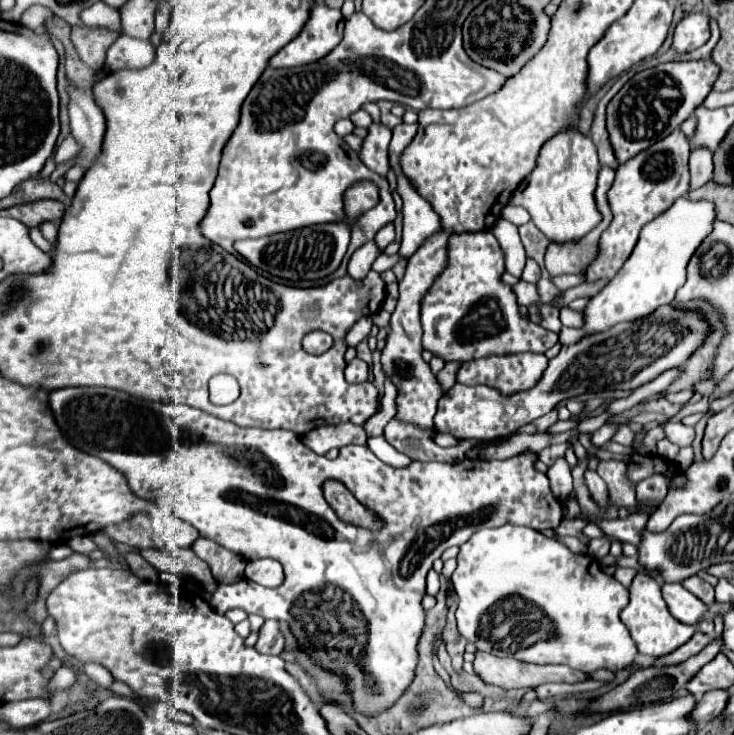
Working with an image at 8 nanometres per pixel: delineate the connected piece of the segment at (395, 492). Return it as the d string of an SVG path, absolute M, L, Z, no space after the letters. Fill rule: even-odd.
M65 387L65 389L55 389L49 395L49 405L53 409L53 415L57 419L57 425L63 431L63 435L75 447L79 447L81 451L97 455L103 461L107 461L109 465L113 465L117 471L121 471L127 477L127 483L135 491L135 495L139 495L141 499L147 499L147 501L151 501L151 497L155 497L155 499L169 499L173 509L175 509L175 515L179 519L191 523L203 537L223 545L229 551L241 553L246 560L256 559L256 557L257 559L271 557L275 561L281 561L281 565L285 569L283 585L277 587L277 589L269 589L269 595L261 595L261 599L257 599L257 611L253 611L253 613L257 613L257 615L261 615L265 619L287 621L291 631L295 633L295 637L299 637L301 649L307 655L317 659L321 665L333 669L335 673L341 673L341 675L347 677L351 695L355 699L355 707L361 713L365 713L365 715L375 715L375 713L387 709L405 691L405 687L409 687L409 683L415 677L417 641L419 641L423 625L425 625L425 611L421 607L421 599L425 597L425 577L427 577L433 561L439 559L445 549L449 549L451 545L465 543L481 527L501 527L505 523L511 523L511 525L523 525L523 527L531 527L535 531L543 531L543 529L557 529L559 523L561 523L559 499L551 493L551 489L547 485L547 475L535 471L533 463L535 463L537 455L533 455L533 453L523 453L523 455L517 455L517 457L511 457L511 459L505 459L505 461L481 461L481 459L463 459L459 463L421 463L421 461L415 461L413 465L409 465L405 469L395 469L395 467L383 463L381 459L377 459L373 455L373 451L369 447L365 447L365 445L345 445L345 447L339 449L339 457L331 461L327 457L315 455L291 431L283 431L283 429L279 429L279 431L245 429L245 427L237 427L237 425L233 425L229 421L223 421L223 419L219 419L215 415L209 415L205 411L199 411L199 409L193 409L193 407L187 407L187 405L145 401L145 399L133 397L133 395L125 393L125 391L109 389L109 387ZM327 479L341 481L349 491L353 491L357 501L361 505L365 505L367 509L371 509L381 521L385 521L385 525L379 531L369 531L369 529L363 529L363 527L357 527L357 525L341 521L335 515L335 511L331 509L331 505L325 501L325 497L323 497L323 483Z

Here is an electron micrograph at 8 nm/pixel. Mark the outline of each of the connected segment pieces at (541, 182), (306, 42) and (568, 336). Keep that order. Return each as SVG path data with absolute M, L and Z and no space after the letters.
M577 129L561 131L543 145L537 167L529 175L529 187L523 193L515 193L509 205L525 207L549 241L559 245L579 241L601 223L601 213L595 203L597 175L599 159L591 137L581 135Z
M315 5L307 25L301 35L297 35L289 45L285 45L273 59L269 67L299 67L309 65L333 51L343 39L343 15L339 9L325 5Z
M679 197L663 215L643 227L639 241L621 271L609 281L607 287L603 287L599 295L591 297L585 307L585 325L581 329L563 327L559 331L559 343L577 343L585 335L607 331L619 321L645 317L659 305L671 303L675 299L675 291L685 283L685 267L693 257L693 251L697 251L705 235L709 235L715 221L717 211L713 201L691 201L689 197Z

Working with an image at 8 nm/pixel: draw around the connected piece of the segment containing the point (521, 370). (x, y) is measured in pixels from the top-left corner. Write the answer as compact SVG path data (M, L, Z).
M513 353L513 355L489 355L485 359L471 361L459 367L459 383L461 385L487 385L499 389L501 395L515 395L525 389L531 389L541 379L549 359L537 353Z

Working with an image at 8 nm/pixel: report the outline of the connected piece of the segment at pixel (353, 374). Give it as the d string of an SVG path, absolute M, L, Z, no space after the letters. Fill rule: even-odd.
M355 357L351 363L347 363L345 379L347 379L347 383L363 383L363 381L367 381L367 371L369 371L367 363Z

